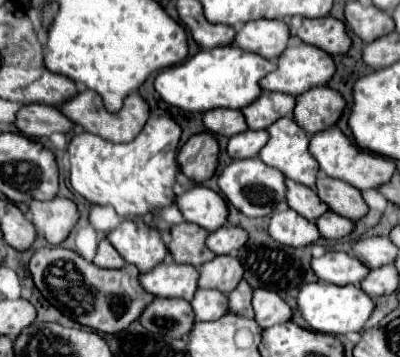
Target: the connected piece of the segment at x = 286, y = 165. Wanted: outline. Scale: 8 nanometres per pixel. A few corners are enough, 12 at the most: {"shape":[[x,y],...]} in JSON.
{"shape":[[290,117],[268,129],[260,159],[314,189],[308,135]]}

